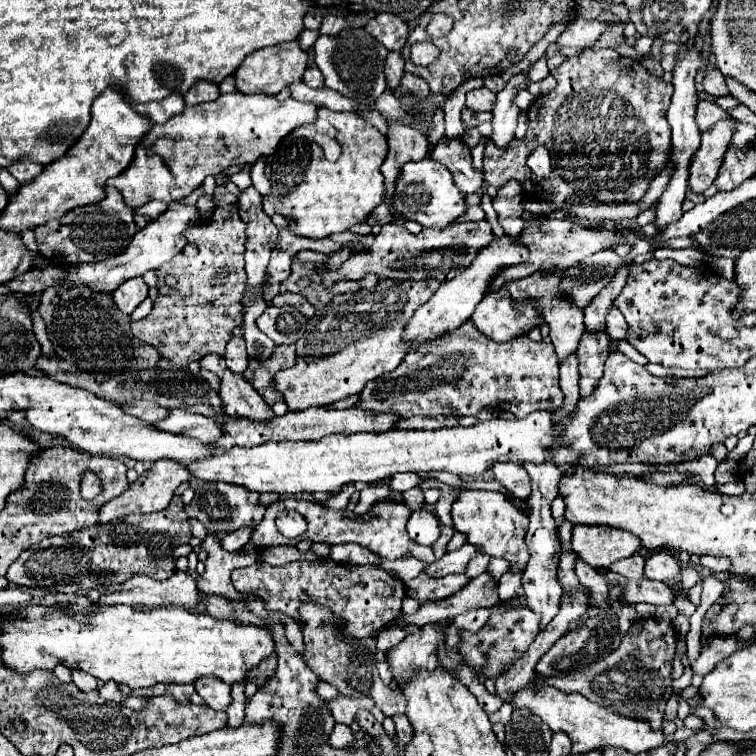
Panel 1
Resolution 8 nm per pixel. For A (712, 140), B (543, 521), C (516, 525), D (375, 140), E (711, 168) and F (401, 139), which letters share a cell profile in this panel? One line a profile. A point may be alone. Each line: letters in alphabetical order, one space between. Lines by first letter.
A E
B
C
D
F

